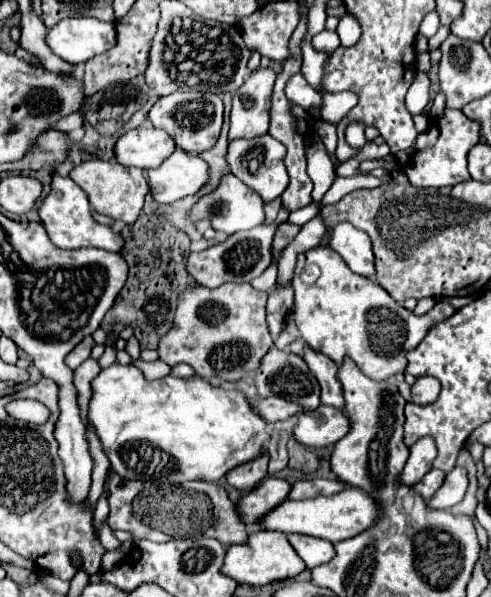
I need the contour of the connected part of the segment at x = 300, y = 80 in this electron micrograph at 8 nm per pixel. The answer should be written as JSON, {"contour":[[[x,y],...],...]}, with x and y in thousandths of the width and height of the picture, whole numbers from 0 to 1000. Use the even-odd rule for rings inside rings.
{"contour":[[[609,122],[601,132],[593,132],[593,139],[585,139],[585,162],[597,169],[597,173],[605,173],[609,179],[617,179],[621,183],[621,189],[625,193],[633,193],[629,189],[629,183],[654,183],[654,176],[658,176],[658,162],[654,162],[654,156],[646,156],[625,136],[621,136],[621,129]]]}

